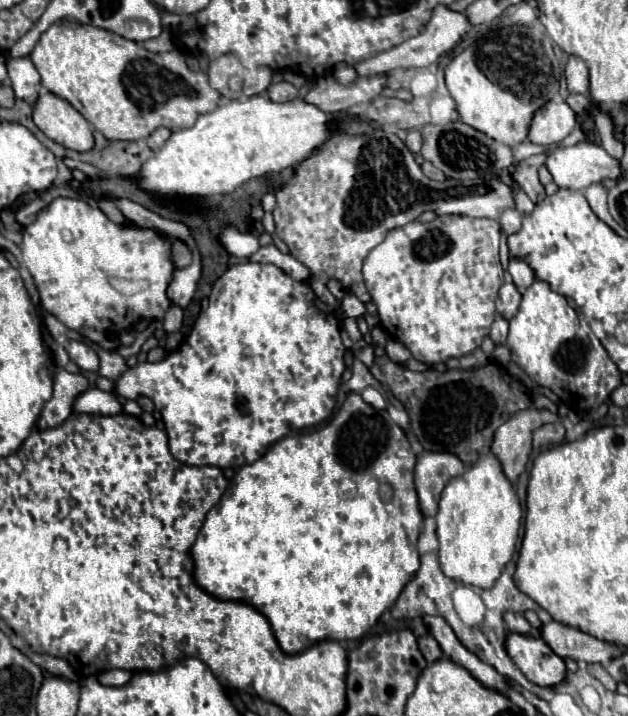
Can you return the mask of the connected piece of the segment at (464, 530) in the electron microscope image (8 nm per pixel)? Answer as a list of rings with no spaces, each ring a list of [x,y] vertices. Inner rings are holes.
[[[485,454],[461,476],[449,480],[441,492],[435,520],[443,574],[463,584],[491,588],[513,558],[521,526],[521,504],[501,462],[493,454]]]

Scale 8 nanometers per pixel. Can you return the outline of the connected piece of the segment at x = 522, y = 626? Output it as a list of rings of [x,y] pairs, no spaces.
[[[507,612],[503,618],[505,618],[505,624],[509,626],[511,632],[517,632],[517,634],[531,634],[533,632],[531,624],[519,612]]]

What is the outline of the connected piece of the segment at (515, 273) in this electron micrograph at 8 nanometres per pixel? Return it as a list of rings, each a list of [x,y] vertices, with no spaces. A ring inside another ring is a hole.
[[[511,258],[509,260],[509,274],[511,274],[513,284],[519,288],[519,292],[523,292],[525,288],[529,288],[529,284],[535,282],[533,270],[525,262],[521,262],[517,258]]]

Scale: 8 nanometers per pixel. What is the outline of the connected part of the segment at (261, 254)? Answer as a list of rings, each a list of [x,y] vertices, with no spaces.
[[[273,244],[259,248],[253,256],[249,256],[251,262],[263,262],[263,264],[275,264],[275,266],[277,266],[277,258],[279,258],[279,250]]]

